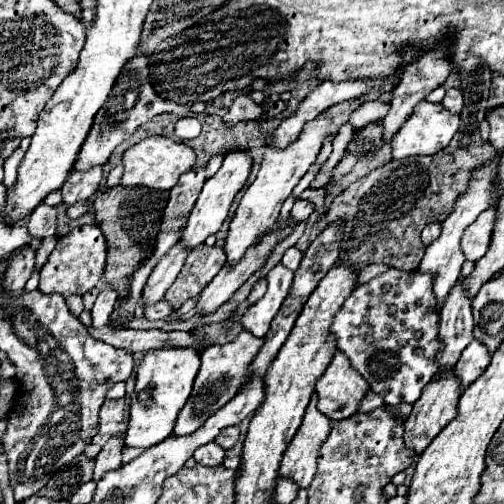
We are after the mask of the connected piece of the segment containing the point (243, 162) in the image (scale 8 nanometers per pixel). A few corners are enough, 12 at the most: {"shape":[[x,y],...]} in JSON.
{"shape":[[225,155],[205,181],[181,243],[191,251],[221,229],[251,157]]}

